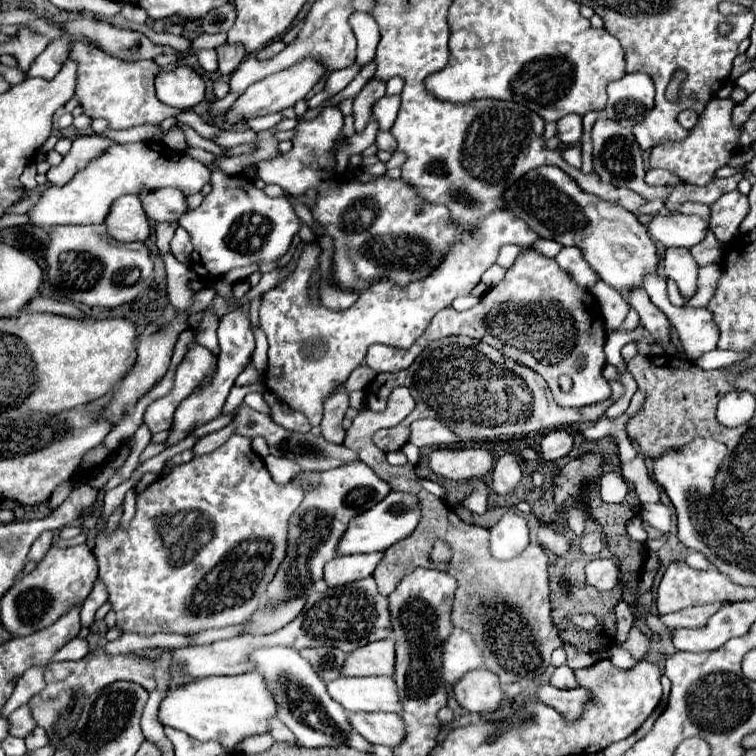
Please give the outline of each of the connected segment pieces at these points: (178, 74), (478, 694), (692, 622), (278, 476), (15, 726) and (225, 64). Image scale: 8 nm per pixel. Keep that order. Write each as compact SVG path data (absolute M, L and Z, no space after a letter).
M176 66L174 70L162 70L156 80L156 96L160 102L188 110L204 100L204 80L194 68Z
M484 668L470 670L470 674L464 674L464 678L454 684L454 698L464 710L486 714L500 706L504 694L498 676Z
M708 604L708 606L698 606L698 608L686 608L678 610L672 614L662 616L662 622L670 628L700 628L706 624L706 620L720 608L722 604Z
M268 455L264 458L264 463L271 477L274 478L274 482L278 482L278 484L290 482L300 470L300 466L296 462L292 462L290 458L278 458L278 456Z
M20 706L18 710L14 710L8 716L8 722L10 722L10 734L18 736L18 738L24 738L26 734L30 734L36 728L28 706Z
M222 44L216 48L216 54L218 54L218 72L222 76L226 74L232 74L240 62L246 58L246 50L242 50L242 46L230 46L230 44Z

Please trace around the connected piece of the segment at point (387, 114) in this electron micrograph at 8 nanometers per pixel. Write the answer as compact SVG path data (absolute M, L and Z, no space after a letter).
M382 96L372 106L372 118L378 122L380 130L390 130L400 108L400 96Z

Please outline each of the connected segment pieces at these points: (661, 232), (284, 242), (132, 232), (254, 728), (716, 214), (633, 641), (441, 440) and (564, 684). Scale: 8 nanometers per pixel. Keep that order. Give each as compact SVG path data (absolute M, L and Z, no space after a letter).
M656 214L646 224L646 228L654 242L662 242L664 246L692 248L704 238L708 222L698 216L686 214Z
M216 164L210 166L210 172L212 192L196 210L188 210L182 220L178 220L178 224L188 230L194 244L194 272L204 280L214 280L240 266L280 260L300 228L300 220L294 214L290 200L268 198L262 190L254 188L246 174L228 176L218 170Z
M122 196L110 208L104 224L108 234L118 242L146 240L150 234L150 222L144 216L138 196Z
M256 672L238 676L206 676L170 688L158 706L158 722L190 734L196 740L216 740L228 750L246 736L266 732L266 720L276 712L276 704L266 690L264 678Z
M734 190L734 192L720 196L710 206L710 210L712 210L710 230L722 244L726 244L738 234L738 226L748 214L748 198L740 194L738 190Z
M632 628L628 634L628 640L622 644L614 644L614 646L622 646L622 650L628 650L630 654L634 654L634 658L640 660L648 650L648 638L638 628Z
M416 420L412 424L410 442L420 448L424 446L432 448L432 446L454 446L460 442L460 438L438 420Z
M558 666L554 672L552 672L552 676L550 676L550 680L548 680L552 686L556 686L556 688L574 688L574 686L578 686L578 682L576 682L576 678L574 678L574 672L568 668L568 666Z

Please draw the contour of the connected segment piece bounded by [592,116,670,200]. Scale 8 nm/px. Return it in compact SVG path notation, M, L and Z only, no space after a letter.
M600 116L598 122L594 124L592 130L592 142L594 142L594 170L600 174L600 178L604 182L612 182L616 186L626 186L630 190L634 190L636 194L642 194L642 198L646 200L654 200L654 198L666 198L670 194L670 188L652 188L644 182L644 160L642 160L642 152L632 136L630 128L620 126L618 122Z

